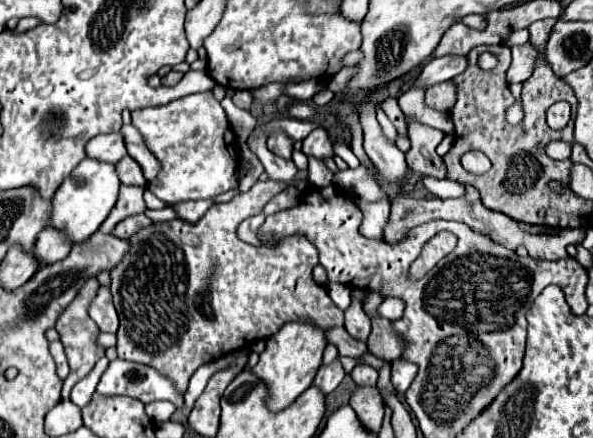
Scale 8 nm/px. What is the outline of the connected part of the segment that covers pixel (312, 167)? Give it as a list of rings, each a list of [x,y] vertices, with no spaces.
[[[309,158],[309,182],[315,186],[315,188],[327,188],[327,186],[333,186],[335,180],[333,180],[333,172],[325,166],[325,162],[317,160],[317,158]]]

